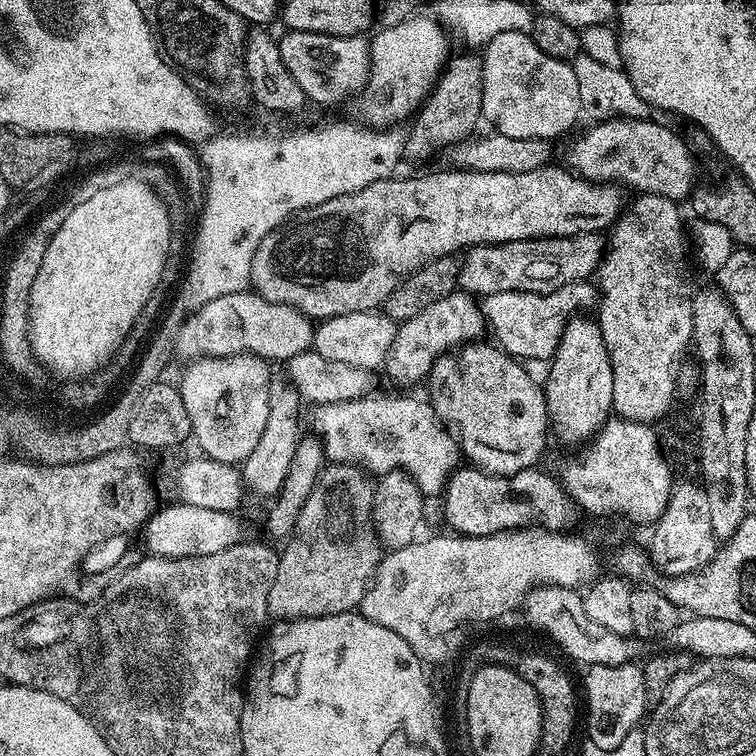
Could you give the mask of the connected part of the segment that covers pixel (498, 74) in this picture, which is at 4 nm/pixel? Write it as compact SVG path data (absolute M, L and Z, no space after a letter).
M506 33L498 34L492 41L485 43L482 50L482 106L480 107L483 119L489 120L493 124L495 131L506 138L542 138L543 140L555 141L556 136L560 136L563 132L568 132L576 124L576 119L582 116L582 111L578 98L578 81L575 78L575 72L571 63L567 60L559 60L558 58L550 58L550 54L542 54L542 50L538 50L538 46L526 33Z

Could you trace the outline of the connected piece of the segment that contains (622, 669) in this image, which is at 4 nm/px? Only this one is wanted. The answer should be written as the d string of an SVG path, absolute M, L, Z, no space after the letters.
M629 662L593 664L585 672L588 673L584 676L582 692L583 695L584 692L588 695L588 736L592 739L589 740L591 747L614 750L614 746L618 746L622 738L626 738L626 734L637 729L649 711L650 701L646 694L644 669L639 663Z

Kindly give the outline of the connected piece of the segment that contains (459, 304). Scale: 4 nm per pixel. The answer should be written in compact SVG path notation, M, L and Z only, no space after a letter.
M463 291L449 292L448 295L438 298L438 302L430 302L430 306L422 310L422 314L403 321L397 327L396 340L388 352L386 369L388 368L389 374L398 383L404 384L422 372L427 373L440 356L483 337L480 335L486 332L486 321L481 305L475 300L475 295Z

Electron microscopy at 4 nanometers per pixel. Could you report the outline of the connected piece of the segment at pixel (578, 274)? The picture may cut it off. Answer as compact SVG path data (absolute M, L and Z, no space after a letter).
M583 232L577 236L544 236L541 240L507 240L504 243L477 244L467 249L463 253L462 268L468 271L467 287L474 288L472 290L478 294L552 292L563 284L584 282L595 277L605 251L606 240L599 232Z

